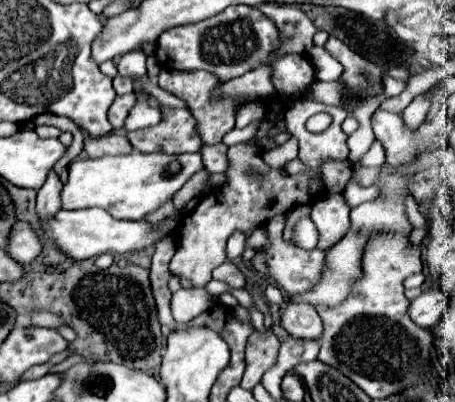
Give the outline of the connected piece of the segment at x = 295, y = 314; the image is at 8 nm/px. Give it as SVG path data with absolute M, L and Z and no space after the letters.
M290 304L282 316L282 328L296 340L320 340L322 324L318 312L306 304Z

